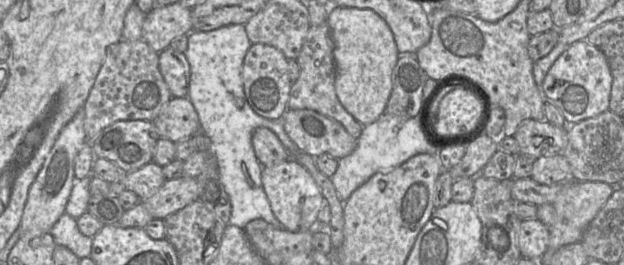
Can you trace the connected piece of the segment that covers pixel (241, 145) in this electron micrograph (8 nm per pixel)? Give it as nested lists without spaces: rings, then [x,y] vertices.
[[[242,24],[189,33],[188,46],[184,52],[190,66],[186,97],[196,110],[200,130],[211,142],[209,152],[215,159],[220,180],[230,198],[231,215],[228,224],[244,229],[250,221],[263,219],[272,226],[281,228],[262,186],[263,166],[257,160],[252,147],[253,131],[258,127],[268,128],[277,135],[289,154],[298,150],[286,134],[282,118],[269,120],[261,117],[247,102],[241,72],[245,55],[251,45]]]

